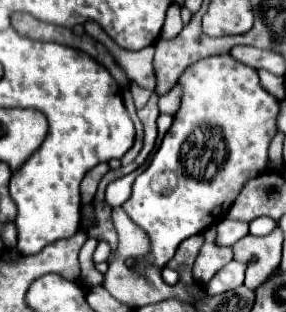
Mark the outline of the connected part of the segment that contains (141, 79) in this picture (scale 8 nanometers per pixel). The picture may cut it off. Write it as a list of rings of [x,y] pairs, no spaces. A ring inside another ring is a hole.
[[[87,23],[85,31],[89,37],[93,37],[95,41],[103,43],[107,47],[107,51],[113,55],[115,63],[127,73],[129,81],[137,83],[143,89],[153,89],[155,87],[155,73],[153,73],[153,45],[139,49],[139,51],[127,51],[127,49],[119,49],[115,45],[115,41],[101,31],[101,27],[97,23]]]

